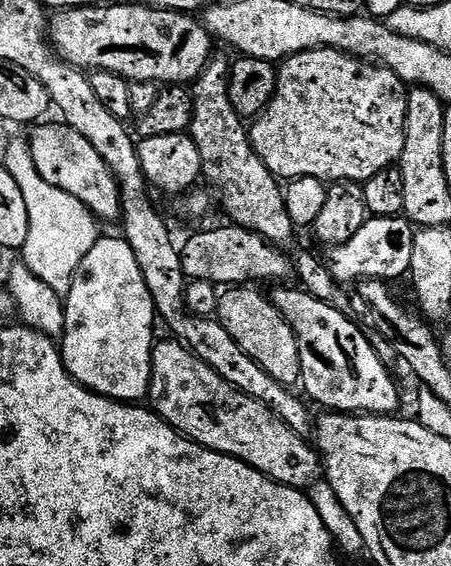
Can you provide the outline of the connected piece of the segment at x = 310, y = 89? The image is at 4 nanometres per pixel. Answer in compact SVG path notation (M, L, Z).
M322 47L295 53L278 66L275 100L254 118L249 129L251 146L269 172L279 179L316 177L328 183L366 183L378 172L394 166L403 155L408 92L408 86L392 69L370 60Z

